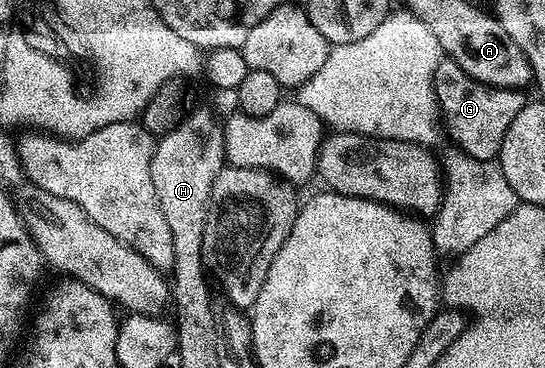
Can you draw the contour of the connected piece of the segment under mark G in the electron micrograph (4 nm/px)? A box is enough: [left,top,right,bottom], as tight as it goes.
[434,58,527,160]

